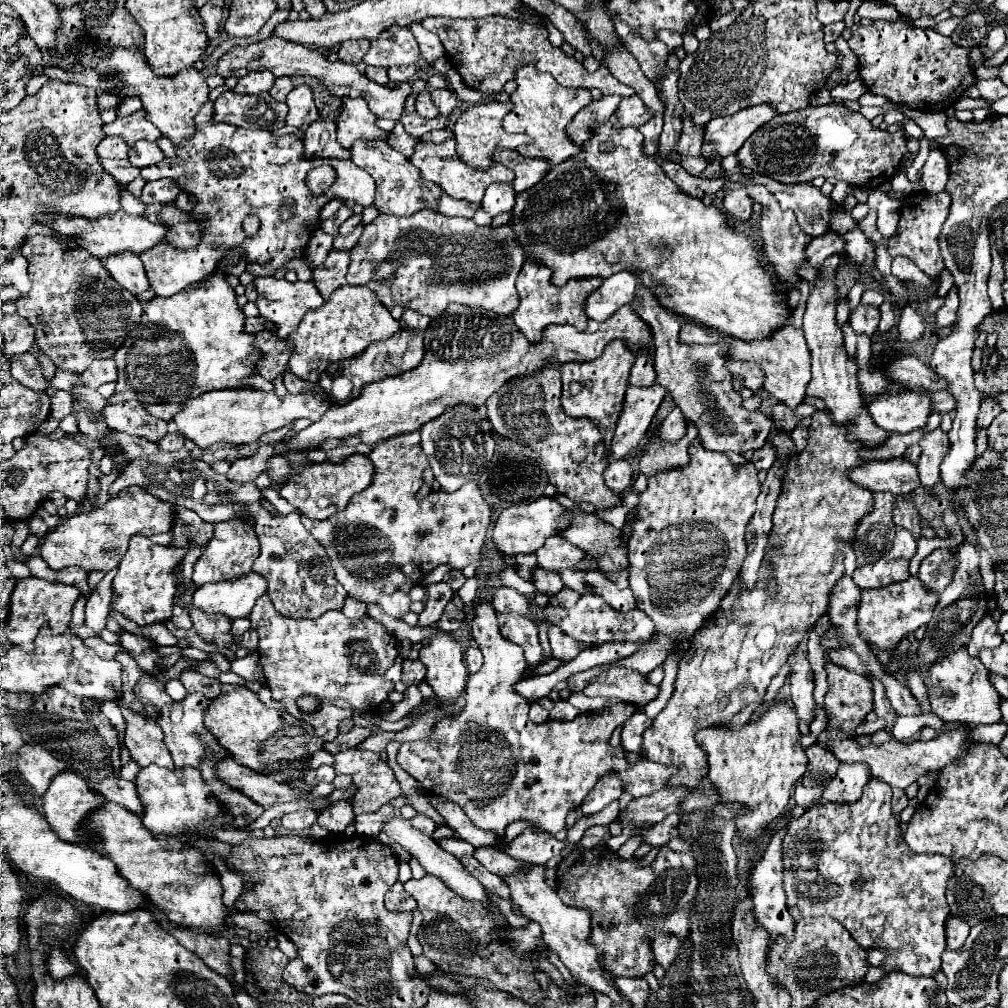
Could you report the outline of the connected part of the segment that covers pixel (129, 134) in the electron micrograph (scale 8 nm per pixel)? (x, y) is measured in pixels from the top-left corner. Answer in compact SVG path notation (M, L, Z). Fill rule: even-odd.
M138 110L130 116L118 116L112 124L104 124L102 130L106 136L122 136L130 148L138 140L156 142L162 136L162 132L152 122L148 122L144 110Z

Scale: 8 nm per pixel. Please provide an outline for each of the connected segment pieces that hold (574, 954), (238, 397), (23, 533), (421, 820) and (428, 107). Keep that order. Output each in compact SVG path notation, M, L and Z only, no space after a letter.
M534 864L532 870L528 874L512 874L508 878L504 878L504 882L510 886L510 894L512 894L512 902L518 906L518 914L538 922L542 926L542 938L546 942L546 946L550 950L554 950L562 964L570 970L570 974L576 978L576 982L588 986L590 990L602 992L606 994L614 1004L620 1004L624 998L622 994L614 988L614 980L606 978L606 970L604 966L600 966L600 960L596 954L596 946L592 946L590 942L590 914L588 910L580 910L580 908L570 908L566 904L562 904L562 900L558 898L556 890L552 890L546 882L544 882L544 866Z
M254 388L240 390L212 390L194 400L188 400L172 422L176 422L178 432L190 438L198 448L208 448L218 442L226 444L248 444L258 442L258 436L276 428L282 428L298 418L310 418L316 422L330 408L330 398L322 390L304 390L300 394L288 394L280 400L274 392L260 392Z
M20 520L20 522L13 522L13 526L15 529L13 540L11 542L11 545L21 545L26 540L27 536L29 535L29 528L27 526L27 520Z
M416 814L410 822L412 822L412 826L414 826L416 830L420 830L420 832L424 832L424 834L428 834L428 836L432 836L432 832L434 832L434 828L436 828L436 822L430 820L428 816L422 816L422 814Z
M424 90L424 92L420 92L416 96L416 110L424 118L436 118L438 116L438 110L434 108L434 104L430 100L430 92L428 90Z

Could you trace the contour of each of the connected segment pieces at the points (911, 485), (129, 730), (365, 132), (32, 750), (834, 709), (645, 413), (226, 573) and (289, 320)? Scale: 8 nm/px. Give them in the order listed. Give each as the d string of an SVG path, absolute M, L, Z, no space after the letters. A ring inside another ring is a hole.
M904 458L868 460L864 466L848 472L848 478L868 490L888 490L892 494L908 494L920 484L916 466Z
M116 700L124 720L126 720L126 730L124 730L124 746L130 750L132 758L140 766L150 766L158 764L164 768L174 768L172 756L168 748L164 746L164 734L162 728L156 724L156 714L148 708L144 708L146 716L142 714L132 714L128 706L124 706L120 700Z
M348 98L342 102L336 128L338 142L344 148L352 148L356 140L376 140L388 136L376 126L376 116L368 110L364 98Z
M24 744L24 748L18 752L18 772L40 796L48 790L50 780L66 768L70 766L62 760L56 760L40 744Z
M826 664L826 668L834 668L834 676L828 674L830 686L824 699L829 724L835 730L854 736L856 726L862 724L866 714L874 708L872 682L836 664Z
M628 386L624 396L624 412L620 412L614 438L610 444L612 458L620 460L640 444L664 394L666 390L662 386L652 386L652 388Z
M232 518L214 526L214 536L204 550L208 550L208 582L224 582L252 572L260 544L250 524Z
M256 276L254 286L258 290L256 306L260 310L260 316L274 322L276 334L280 338L288 338L288 334L296 330L296 326L300 324L300 320L304 318L304 314L308 310L314 310L314 308L324 304L318 288L312 282L300 282L300 280L298 282L288 282L284 278L274 278L274 276Z

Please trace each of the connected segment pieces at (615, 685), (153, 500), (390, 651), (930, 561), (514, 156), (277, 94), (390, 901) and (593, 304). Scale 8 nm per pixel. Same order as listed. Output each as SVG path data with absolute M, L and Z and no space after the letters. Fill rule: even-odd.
M610 666L608 674L600 674L588 682L582 690L586 696L602 696L602 698L618 698L624 702L634 702L638 706L646 706L656 698L658 686L652 686L644 674L636 674L636 670Z
M128 486L118 496L110 498L104 506L98 506L86 514L72 514L60 522L40 544L42 558L52 570L64 570L68 566L80 566L86 570L110 572L116 568L126 554L126 544L130 536L144 534L154 536L160 532L170 532L174 522L174 506L148 494L140 486Z
M264 594L264 598L256 600L248 618L250 630L258 632L260 638L258 654L272 698L284 702L284 710L292 716L312 724L324 740L338 736L340 720L378 710L378 704L394 690L394 686L384 680L384 672L398 656L398 642L368 614L352 622L340 610L328 610L314 620L294 620L276 612L272 600ZM304 694L318 700L314 712L302 712L298 708L298 698Z
M940 548L928 554L920 564L920 582L932 590L932 594L942 594L944 588L952 582L952 574L956 568L956 550L954 548Z
M496 150L492 156L496 162L506 164L508 168L514 170L514 190L522 192L536 182L542 180L542 176L548 172L548 162L546 160L534 160L534 158L524 158L516 150Z
M276 78L270 94L272 94L276 100L282 100L282 102L284 102L286 96L288 96L288 92L290 92L292 88L294 88L294 84L292 84L290 78Z
M396 882L392 890L388 890L384 904L388 910L394 910L394 912L412 912L416 908L416 900L404 892L400 882Z
M626 270L604 278L604 282L596 288L596 292L588 296L584 304L588 318L602 322L624 304L630 304L636 296L636 284L638 284L636 276Z

